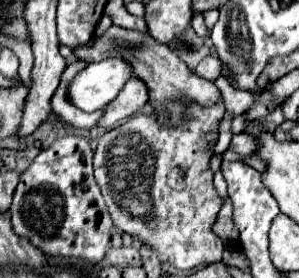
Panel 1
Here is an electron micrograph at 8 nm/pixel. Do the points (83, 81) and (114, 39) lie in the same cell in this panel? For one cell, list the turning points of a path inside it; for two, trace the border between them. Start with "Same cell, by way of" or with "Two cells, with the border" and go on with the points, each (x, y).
Two cells, with the border (99, 58), (118, 57), (124, 59), (126, 62), (129, 62), (132, 78)

